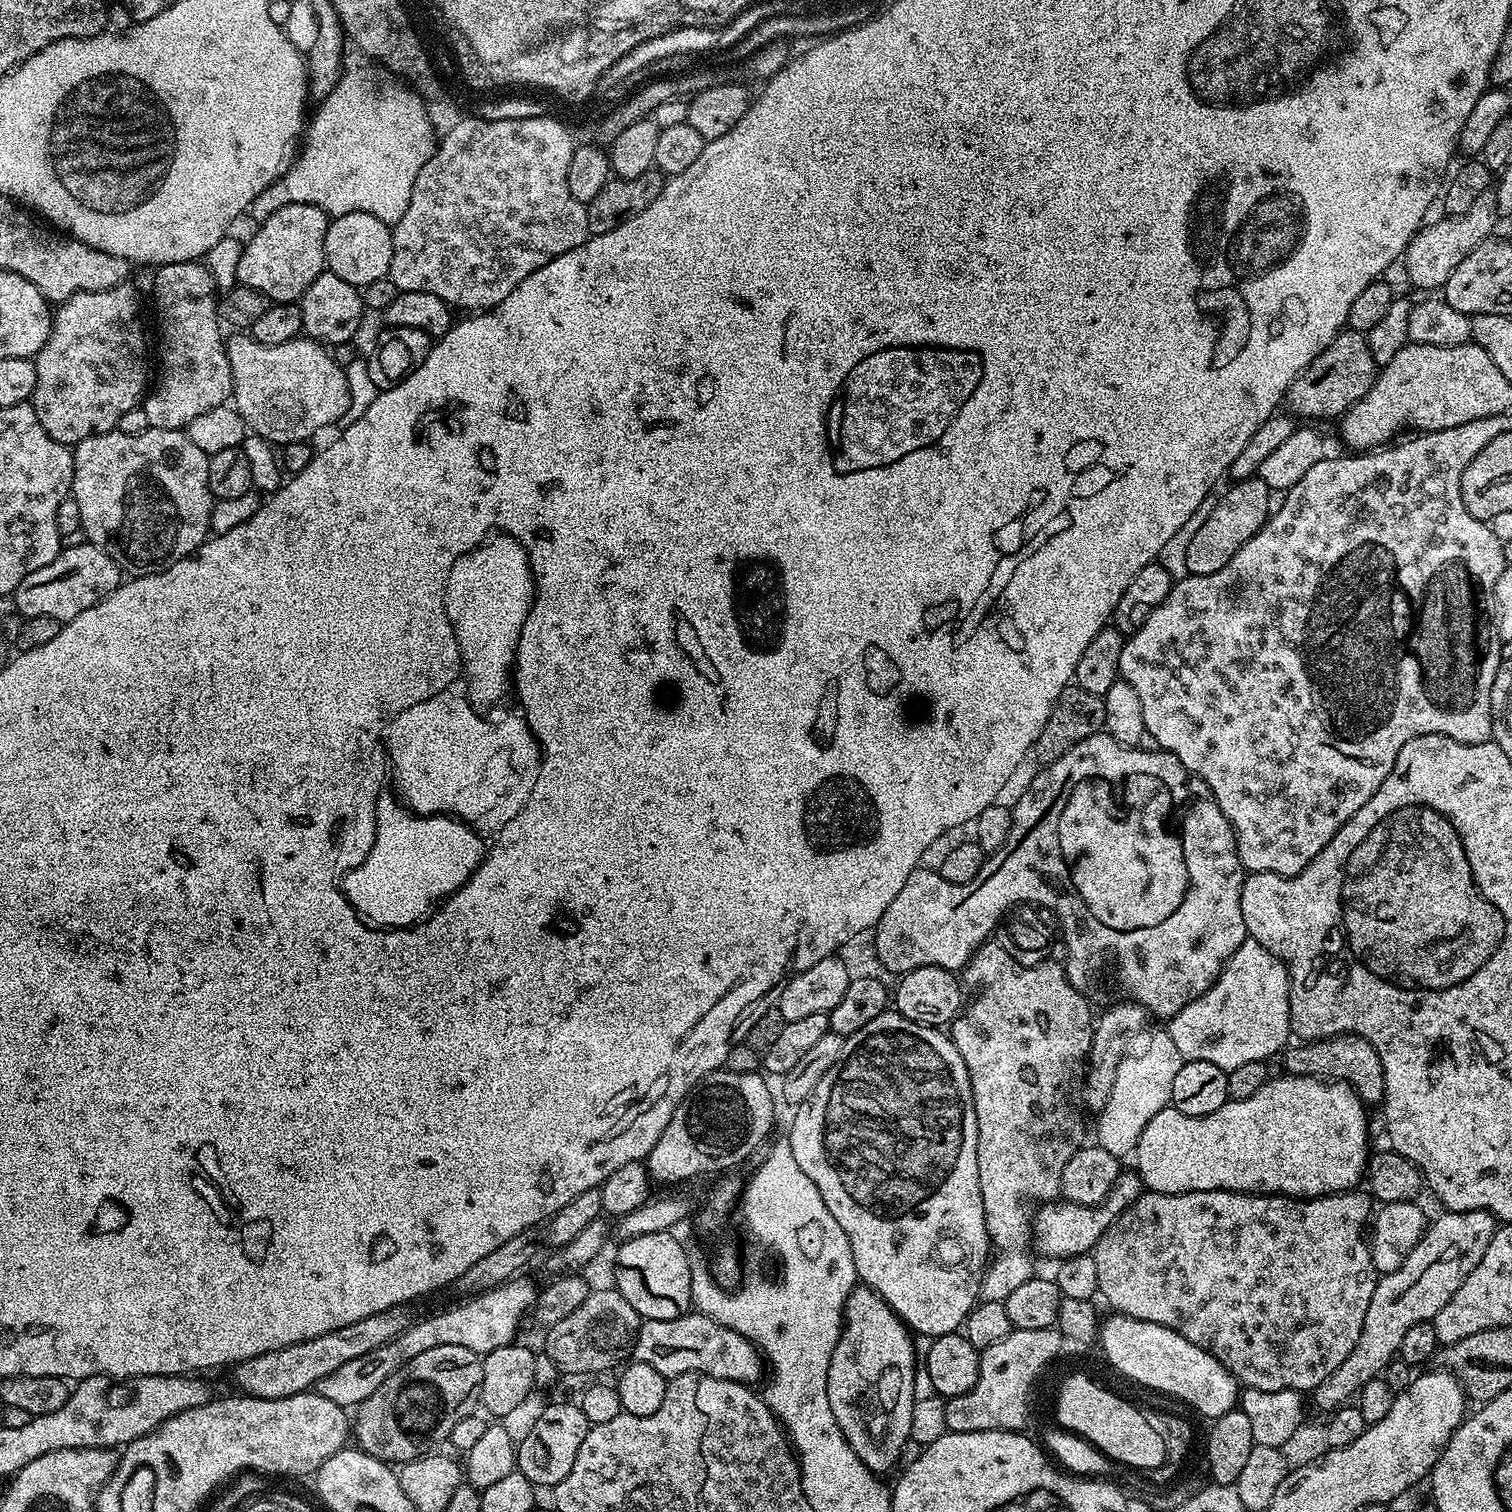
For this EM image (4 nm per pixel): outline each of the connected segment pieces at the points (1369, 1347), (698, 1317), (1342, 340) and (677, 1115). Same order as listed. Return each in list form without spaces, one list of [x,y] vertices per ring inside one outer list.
[[[1470,1210],[1469,1212],[1445,1211],[1436,1221],[1429,1223],[1424,1236],[1405,1256],[1402,1266],[1393,1272],[1385,1272],[1374,1286],[1374,1298],[1370,1298],[1370,1307],[1366,1309],[1366,1319],[1362,1322],[1362,1334],[1354,1342],[1354,1350],[1346,1354],[1346,1362],[1335,1365],[1329,1376],[1321,1375],[1316,1387],[1310,1393],[1312,1399],[1324,1414],[1331,1414],[1337,1408],[1347,1405],[1348,1400],[1359,1393],[1366,1382],[1377,1379],[1388,1367],[1391,1360],[1397,1359],[1402,1338],[1406,1330],[1417,1322],[1433,1320],[1454,1298],[1454,1290],[1466,1282],[1466,1274],[1482,1262],[1490,1238],[1494,1238],[1498,1221],[1491,1212]]]
[[[695,1310],[673,1320],[644,1320],[636,1335],[634,1356],[639,1363],[654,1366],[665,1378],[697,1372],[752,1386],[760,1368],[762,1372],[762,1353],[755,1344]]]
[[[1351,330],[1339,332],[1334,342],[1330,342],[1330,346],[1326,346],[1326,350],[1322,350],[1322,354],[1318,354],[1318,358],[1314,358],[1288,387],[1287,411],[1296,418],[1305,416],[1308,422],[1335,421],[1372,389],[1377,375],[1378,366],[1374,354],[1370,354],[1367,335]]]
[[[717,1070],[705,1076],[674,1110],[662,1138],[654,1142],[646,1157],[649,1177],[655,1183],[680,1184],[707,1172],[724,1174],[735,1169],[732,1167],[742,1163],[767,1138],[776,1120],[767,1082],[760,1072],[734,1074]]]

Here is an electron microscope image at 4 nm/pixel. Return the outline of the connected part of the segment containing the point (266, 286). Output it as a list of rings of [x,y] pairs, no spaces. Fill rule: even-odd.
[[[302,202],[274,210],[270,218],[259,221],[257,228],[260,229],[243,245],[237,285],[260,291],[269,302],[290,304],[299,301],[310,282],[325,271],[324,247],[329,223],[328,213]]]

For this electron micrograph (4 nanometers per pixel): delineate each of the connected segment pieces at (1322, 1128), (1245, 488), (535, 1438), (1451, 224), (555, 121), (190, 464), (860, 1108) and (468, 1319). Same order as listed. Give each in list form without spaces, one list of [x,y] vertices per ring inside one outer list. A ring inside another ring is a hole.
[[[1283,1074],[1276,1079],[1269,1079],[1258,1090],[1258,1094],[1250,1094],[1250,1098],[1241,1100],[1228,1099],[1225,1104],[1218,1106],[1214,1114],[1205,1116],[1187,1116],[1178,1109],[1171,1106],[1158,1110],[1150,1122],[1146,1122],[1146,1130],[1136,1143],[1134,1159],[1135,1171],[1140,1177],[1140,1183],[1147,1191],[1161,1192],[1162,1194],[1186,1194],[1187,1192],[1209,1192],[1210,1190],[1222,1190],[1223,1192],[1254,1192],[1266,1196],[1294,1196],[1305,1200],[1313,1200],[1316,1196],[1329,1196],[1335,1192],[1351,1192],[1357,1187],[1356,1184],[1365,1179],[1366,1169],[1368,1167],[1368,1157],[1370,1147],[1368,1148],[1368,1116],[1366,1105],[1361,1100],[1360,1095],[1349,1086],[1339,1080],[1325,1080],[1319,1076],[1289,1076]]]
[[[1254,475],[1249,480],[1237,480],[1231,486],[1233,488],[1228,493],[1219,497],[1210,518],[1198,527],[1194,538],[1190,539],[1190,546],[1186,547],[1189,576],[1218,574],[1218,570],[1222,570],[1222,566],[1226,566],[1242,545],[1250,542],[1250,538],[1254,538],[1254,534],[1258,534],[1258,530],[1268,521],[1274,496],[1266,482]]]
[[[549,1403],[526,1434],[516,1445],[516,1467],[530,1482],[541,1489],[555,1488],[566,1474],[570,1474],[574,1466],[574,1458],[578,1458],[578,1449],[582,1446],[582,1438],[586,1438],[590,1425],[586,1414],[582,1414],[579,1403]]]
[[[1489,190],[1478,194],[1474,206],[1466,210],[1461,216],[1445,215],[1444,220],[1436,220],[1425,223],[1420,231],[1413,236],[1408,243],[1407,249],[1402,257],[1402,265],[1408,271],[1408,280],[1416,288],[1443,289],[1444,283],[1454,274],[1454,266],[1470,254],[1470,250],[1477,248],[1482,241],[1489,239],[1498,223],[1496,215],[1496,193]]]
[[[465,116],[449,133],[442,136],[436,151],[426,166],[418,170],[418,178],[414,178],[414,190],[410,194],[410,206],[406,206],[406,214],[402,214],[400,221],[392,228],[392,261],[387,277],[394,282],[397,292],[422,290],[426,294],[438,294],[438,298],[456,310],[491,310],[502,302],[502,298],[506,298],[506,294],[510,294],[510,290],[530,278],[534,270],[542,270],[542,266],[554,262],[554,258],[566,254],[566,250],[574,250],[588,239],[586,206],[578,202],[574,194],[570,194],[570,185],[566,183],[566,170],[570,170],[574,141],[571,130],[563,122],[563,119],[555,116],[522,117],[520,120],[483,120],[481,117]]]
[[[148,428],[145,432],[137,436],[122,434],[115,430],[103,432],[97,436],[86,438],[82,442],[78,442],[72,448],[72,457],[74,458],[74,478],[72,479],[70,500],[71,503],[76,503],[76,512],[80,515],[80,520],[78,520],[79,527],[86,530],[88,543],[98,546],[98,550],[110,554],[110,558],[114,558],[116,565],[125,573],[131,574],[133,577],[138,577],[153,576],[155,572],[163,572],[165,568],[169,568],[174,562],[192,555],[197,548],[200,548],[209,539],[210,514],[212,513],[214,503],[214,497],[208,485],[209,455],[207,452],[198,450],[198,446],[194,446],[194,442],[190,442],[187,431],[179,428],[175,428],[174,430]]]
[[[885,1010],[878,1014],[878,1018],[866,1022],[862,1030],[844,1037],[838,1062],[834,1062],[834,1066],[830,1066],[830,1070],[822,1074],[822,1082],[814,1086],[807,1100],[802,1101],[795,1112],[792,1129],[786,1132],[790,1150],[794,1150],[794,1162],[798,1162],[798,1166],[802,1166],[802,1174],[806,1174],[806,1178],[810,1178],[814,1186],[818,1186],[818,1194],[822,1194],[826,1210],[830,1210],[830,1214],[834,1214],[834,1222],[842,1226],[854,1254],[859,1283],[865,1288],[873,1288],[913,1333],[921,1332],[927,1338],[935,1338],[957,1331],[978,1303],[980,1277],[983,1276],[990,1259],[990,1237],[984,1225],[982,1190],[978,1186],[976,1115],[972,1087],[966,1062],[962,1062],[962,1054],[958,1054],[951,1035],[931,1024],[910,1022],[910,1018],[906,1018],[901,1012]]]
[[[524,1279],[507,1280],[497,1288],[465,1299],[468,1301],[464,1305],[456,1304],[445,1312],[436,1312],[433,1316],[426,1317],[425,1320],[417,1319],[386,1346],[378,1346],[378,1350],[361,1354],[358,1358],[338,1366],[338,1370],[326,1374],[326,1378],[316,1383],[314,1391],[322,1398],[330,1398],[334,1406],[352,1410],[366,1402],[366,1398],[370,1398],[370,1394],[374,1394],[374,1390],[378,1390],[378,1386],[382,1386],[382,1382],[386,1382],[386,1378],[390,1378],[394,1370],[410,1362],[410,1358],[418,1358],[418,1354],[434,1350],[434,1346],[466,1346],[466,1350],[487,1354],[513,1343],[517,1339],[516,1331],[519,1330],[520,1323],[524,1316],[526,1320],[531,1313],[538,1295],[537,1285],[534,1286]]]

